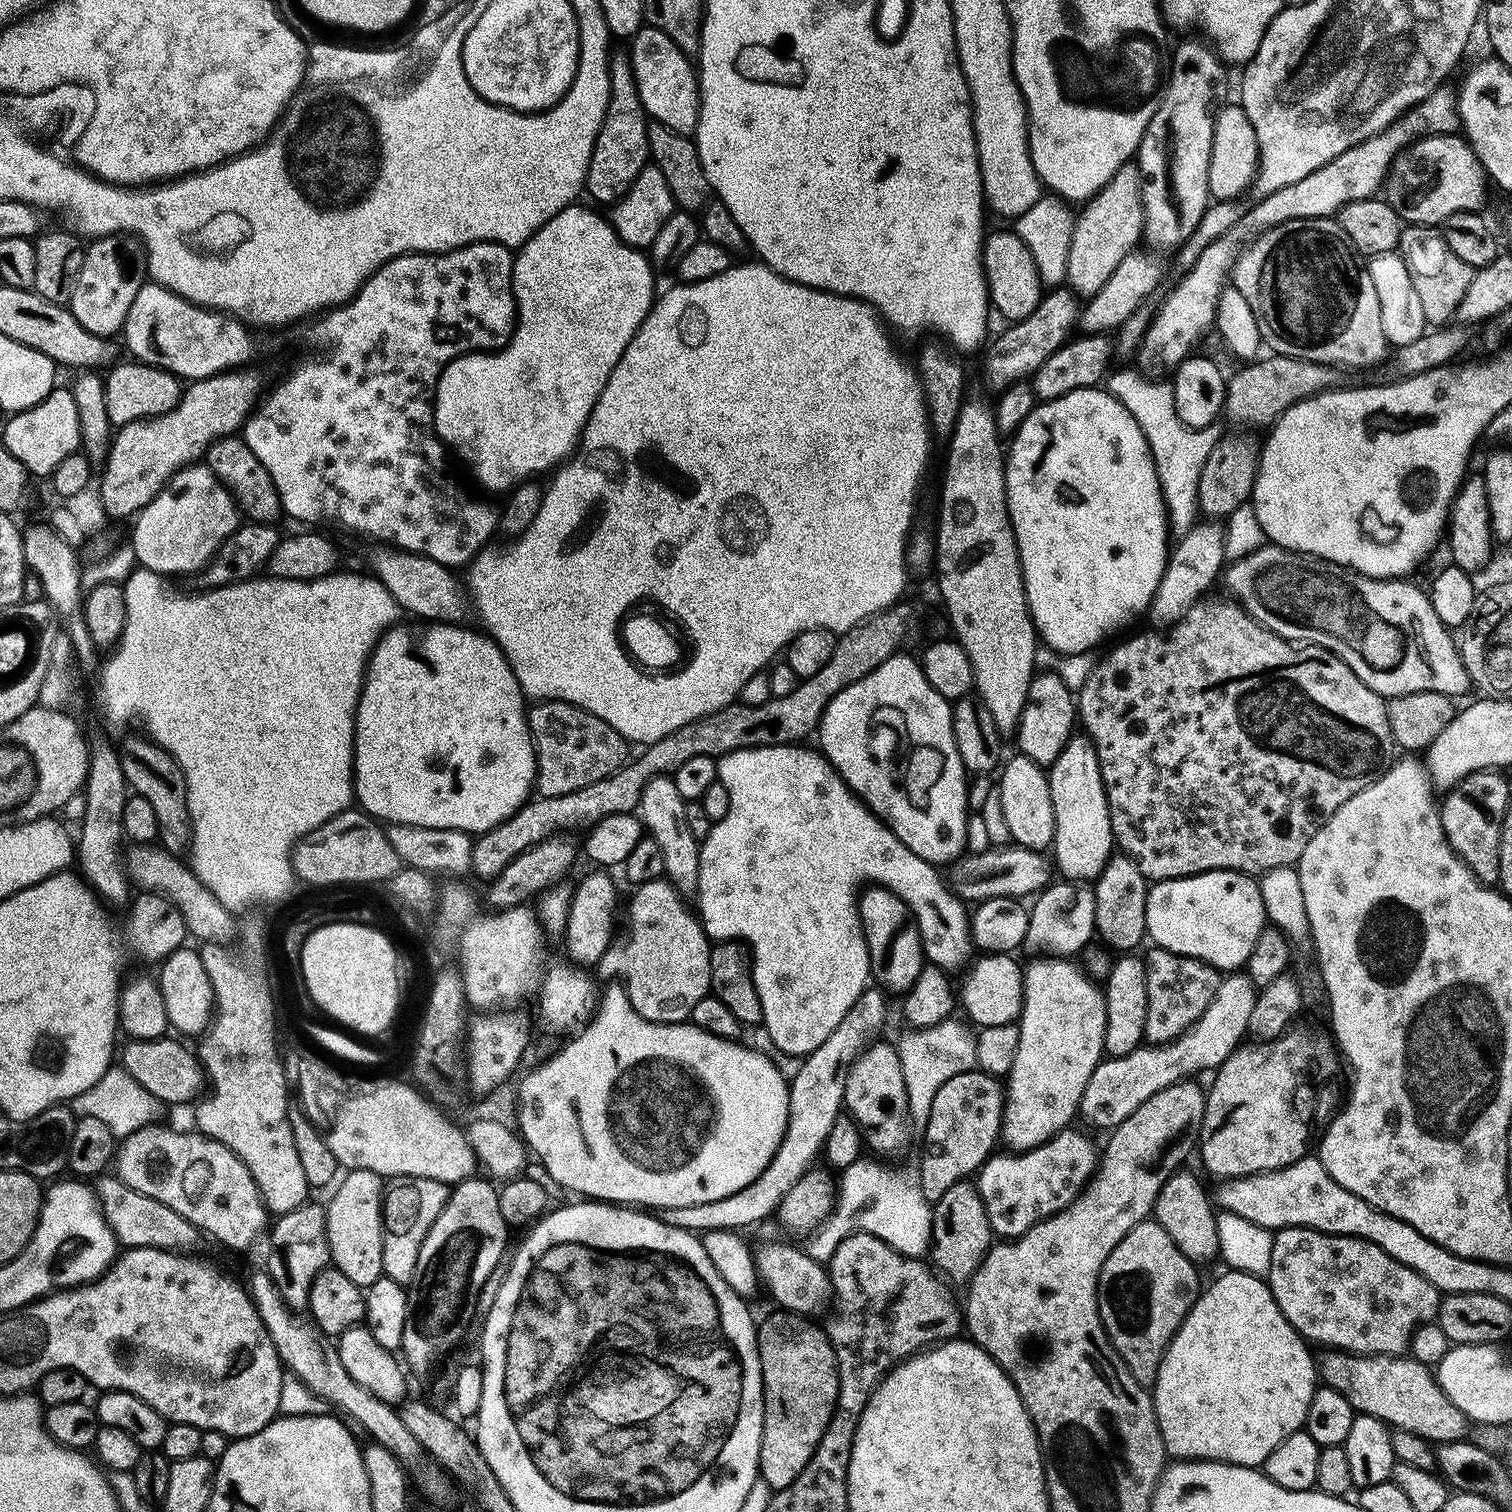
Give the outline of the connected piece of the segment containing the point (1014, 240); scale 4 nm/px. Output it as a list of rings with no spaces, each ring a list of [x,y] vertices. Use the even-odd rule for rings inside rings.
[[[1000,230],[985,237],[983,246],[984,276],[987,278],[989,301],[1005,321],[1016,323],[1026,319],[1044,297],[1044,285],[1035,258],[1014,230]]]

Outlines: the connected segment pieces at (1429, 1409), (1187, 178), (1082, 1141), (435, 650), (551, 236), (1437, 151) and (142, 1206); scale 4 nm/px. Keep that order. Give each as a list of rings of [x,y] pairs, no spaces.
[[[1328,1350],[1323,1353],[1324,1361],[1321,1359],[1318,1364],[1318,1376],[1327,1387],[1338,1390],[1346,1402],[1360,1414],[1373,1416],[1383,1420],[1385,1424],[1401,1432],[1409,1432],[1429,1442],[1449,1444],[1452,1440],[1463,1440],[1466,1431],[1470,1427],[1467,1416],[1450,1402],[1450,1398],[1444,1396],[1443,1390],[1438,1386],[1433,1369],[1427,1364],[1418,1362],[1408,1354],[1397,1354],[1394,1356],[1361,1356],[1351,1352],[1339,1350]]]
[[[1188,40],[1173,50],[1172,73],[1167,73],[1162,95],[1138,149],[1144,207],[1142,240],[1152,250],[1179,249],[1194,234],[1202,214],[1210,207],[1208,175],[1216,129],[1212,103],[1226,68],[1207,43],[1197,40]]]
[[[1065,1130],[1029,1152],[1001,1151],[993,1154],[974,1176],[976,1189],[986,1206],[988,1222],[1000,1238],[1026,1234],[1038,1222],[1070,1207],[1092,1178],[1098,1163],[1095,1148],[1080,1132]]]
[[[408,622],[393,626],[381,636],[364,674],[364,686],[360,689],[360,701],[356,707],[356,734],[354,737],[354,796],[359,807],[373,818],[394,824],[413,824],[431,828],[449,828],[469,834],[488,832],[515,816],[528,803],[536,783],[536,750],[532,732],[528,729],[526,697],[516,681],[512,667],[495,640],[487,635],[479,636],[465,626],[438,624],[435,622]]]
[[[573,202],[562,209],[554,218],[547,220],[515,253],[512,261],[512,293],[516,295],[516,315],[518,317],[512,338],[503,348],[495,352],[489,350],[483,354],[465,354],[457,360],[451,360],[444,366],[440,380],[436,383],[436,399],[432,405],[432,420],[436,423],[436,435],[444,441],[449,449],[457,448],[460,456],[472,467],[476,480],[484,488],[492,492],[511,493],[517,484],[523,484],[529,478],[539,477],[539,472],[555,469],[561,462],[567,461],[575,453],[586,422],[598,398],[608,388],[608,379],[618,366],[626,346],[634,338],[634,334],[642,326],[654,301],[658,296],[654,265],[647,255],[639,248],[632,248],[611,226],[596,212],[588,208],[579,208]]]
[[[1426,134],[1396,156],[1385,181],[1384,198],[1401,221],[1414,226],[1441,225],[1452,213],[1479,211],[1488,187],[1487,172],[1465,137]]]
[[[101,1174],[95,1177],[94,1193],[104,1221],[116,1235],[117,1245],[124,1248],[151,1247],[165,1248],[188,1254],[202,1241],[200,1230],[187,1222],[181,1215],[174,1213],[164,1203],[133,1190],[120,1181],[115,1174]]]

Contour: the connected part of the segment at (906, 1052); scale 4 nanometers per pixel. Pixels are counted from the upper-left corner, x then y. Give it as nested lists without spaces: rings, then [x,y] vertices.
[[[949,1018],[932,1027],[909,1029],[896,1045],[906,1081],[909,1121],[915,1129],[922,1130],[928,1124],[934,1094],[941,1088],[942,1083],[956,1074],[975,1069],[975,1033],[956,1021],[956,1018]]]

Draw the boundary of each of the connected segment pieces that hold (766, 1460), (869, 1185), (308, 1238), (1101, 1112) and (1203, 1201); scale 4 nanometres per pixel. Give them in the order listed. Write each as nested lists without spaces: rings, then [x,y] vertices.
[[[773,1310],[756,1329],[756,1344],[759,1347],[759,1362],[764,1386],[764,1433],[760,1443],[759,1479],[768,1483],[769,1488],[779,1490],[790,1486],[811,1458],[818,1441],[830,1422],[838,1398],[838,1370],[836,1355],[823,1327],[811,1324],[811,1319],[794,1312]]]
[[[859,1158],[841,1173],[837,1198],[831,1214],[809,1237],[806,1251],[813,1260],[826,1262],[847,1236],[856,1232],[870,1233],[903,1256],[920,1258],[929,1253],[932,1243],[933,1214],[931,1203],[915,1190],[900,1173]]]
[[[323,1203],[303,1204],[298,1210],[276,1216],[267,1233],[267,1236],[269,1235],[268,1248],[272,1252],[276,1252],[272,1256],[271,1278],[276,1284],[276,1290],[284,1299],[284,1305],[296,1314],[299,1314],[303,1308],[305,1311],[309,1307],[312,1299],[312,1287],[318,1274],[322,1269],[332,1264],[330,1242],[326,1234],[325,1211]]]
[[[1247,971],[1227,973],[1221,979],[1210,1006],[1181,1036],[1167,1044],[1141,1046],[1125,1056],[1101,1059],[1094,1074],[1090,1074],[1090,1082],[1086,1082],[1086,1090],[1080,1099],[1079,1115],[1085,1116],[1096,1128],[1117,1128],[1126,1122],[1126,1118],[1130,1118],[1130,1114],[1134,1114],[1134,1110],[1138,1110],[1138,1106],[1142,1106],[1142,1102],[1146,1102],[1146,1098],[1158,1094],[1158,1090],[1185,1078],[1195,1077],[1195,1072],[1203,1068],[1219,1068],[1245,1039],[1257,991],[1258,985]]]
[[[1184,1171],[1173,1172],[1171,1178],[1162,1186],[1156,1199],[1154,1219],[1162,1226],[1162,1230],[1166,1230],[1166,1234],[1170,1234],[1170,1238],[1174,1238],[1174,1246],[1178,1246],[1178,1250],[1182,1250],[1188,1260],[1197,1266],[1203,1266],[1207,1260],[1215,1261],[1220,1255],[1216,1225],[1218,1212],[1209,1193],[1208,1196],[1204,1193],[1199,1178]]]

